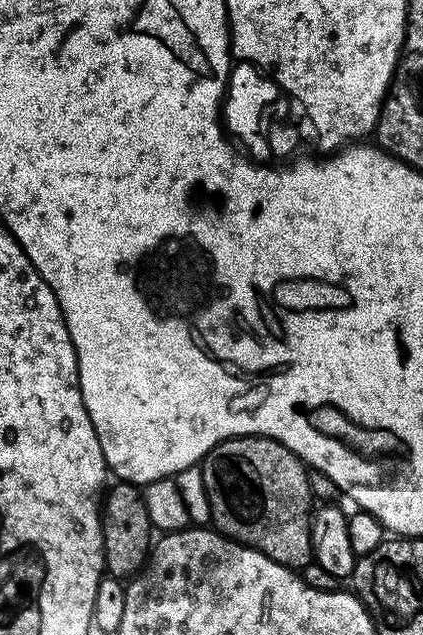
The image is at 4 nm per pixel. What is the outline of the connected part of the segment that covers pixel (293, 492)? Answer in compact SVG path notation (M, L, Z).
M240 435L236 439L227 439L222 441L213 451L209 451L202 460L200 467L202 481L205 485L206 497L209 499L209 513L211 515L211 526L220 534L225 535L227 539L233 539L235 543L241 543L244 547L253 547L258 553L278 561L278 565L291 567L293 569L302 569L308 563L313 562L312 553L312 516L314 514L314 502L312 503L312 487L308 484L309 468L299 459L298 456L286 445L278 441L268 439L265 435Z

